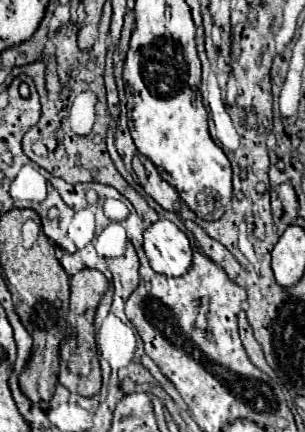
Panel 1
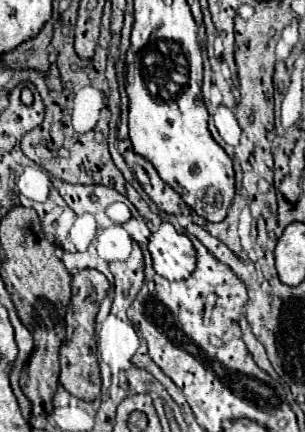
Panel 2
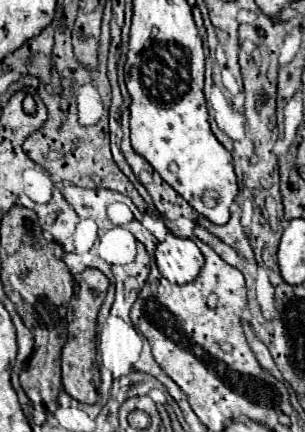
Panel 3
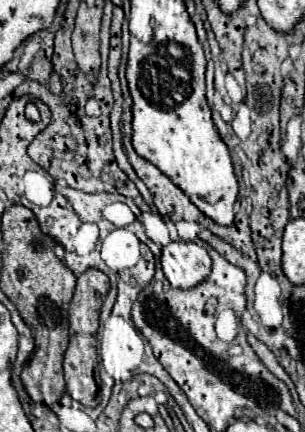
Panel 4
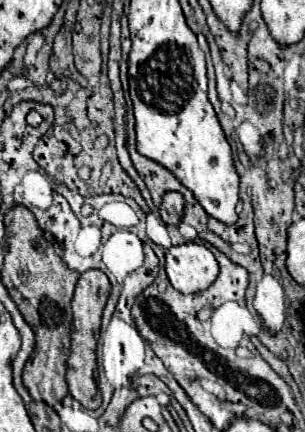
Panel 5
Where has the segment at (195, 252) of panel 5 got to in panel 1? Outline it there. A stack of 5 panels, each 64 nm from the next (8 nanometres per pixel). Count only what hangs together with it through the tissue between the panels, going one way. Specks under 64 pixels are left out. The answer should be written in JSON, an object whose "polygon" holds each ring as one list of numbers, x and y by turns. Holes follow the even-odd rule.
{"polygon":[[158,220,144,232,144,250,158,274,176,278,192,266,190,240,170,220]]}

